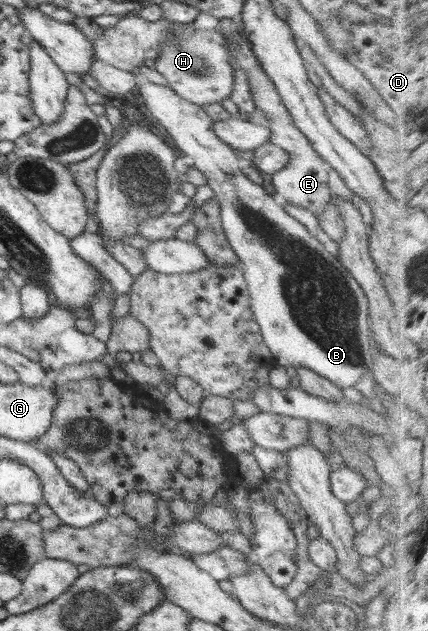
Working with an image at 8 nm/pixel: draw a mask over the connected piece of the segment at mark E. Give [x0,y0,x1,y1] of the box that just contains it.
[219,18,331,216]

